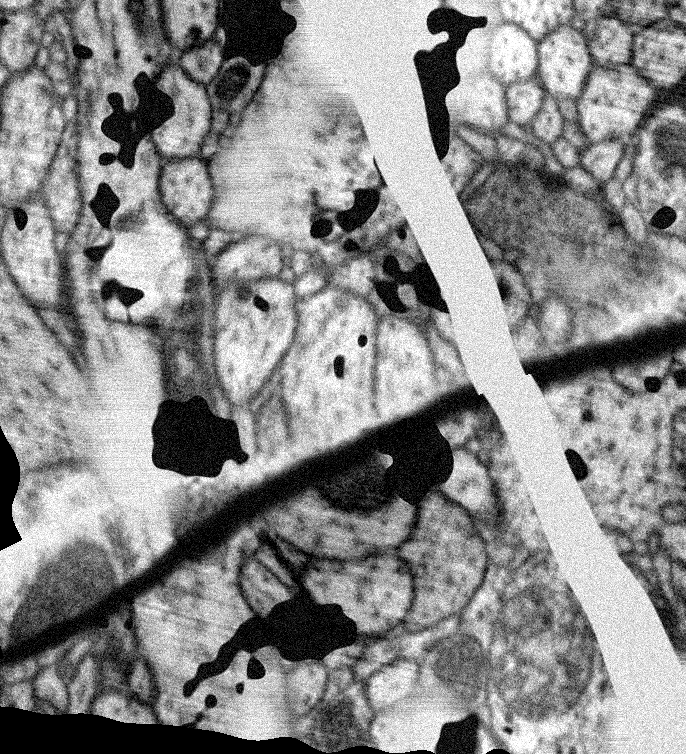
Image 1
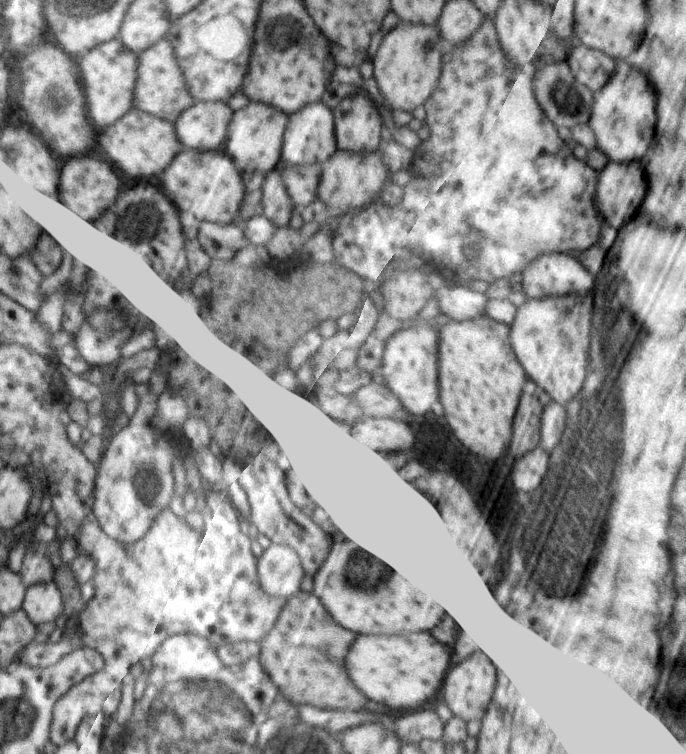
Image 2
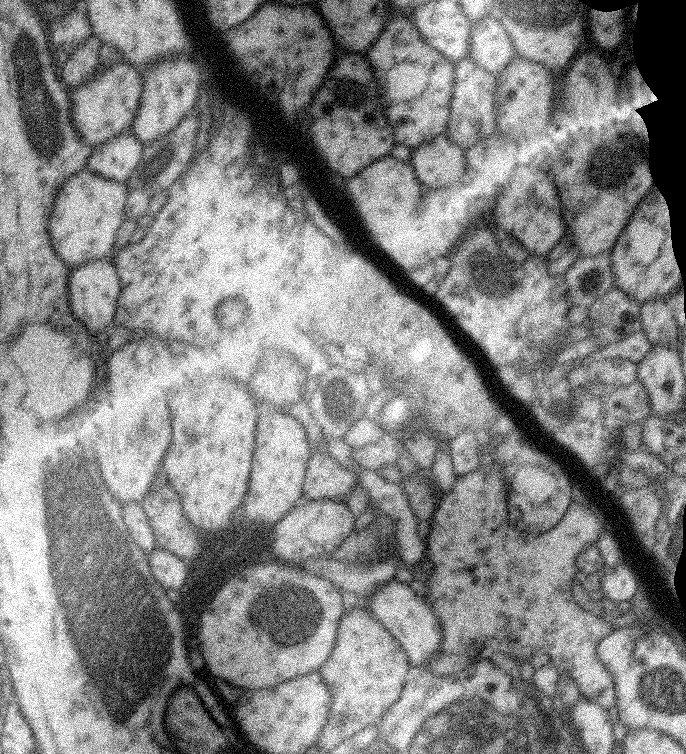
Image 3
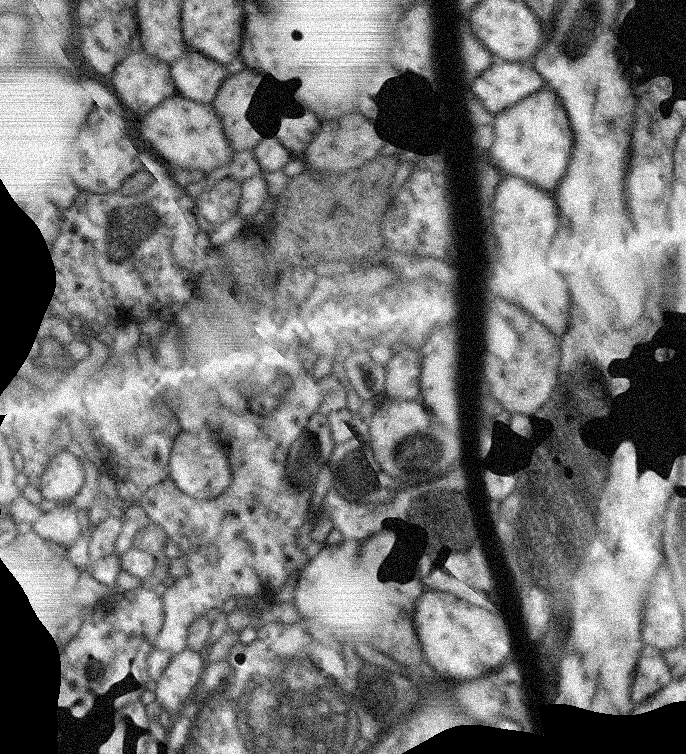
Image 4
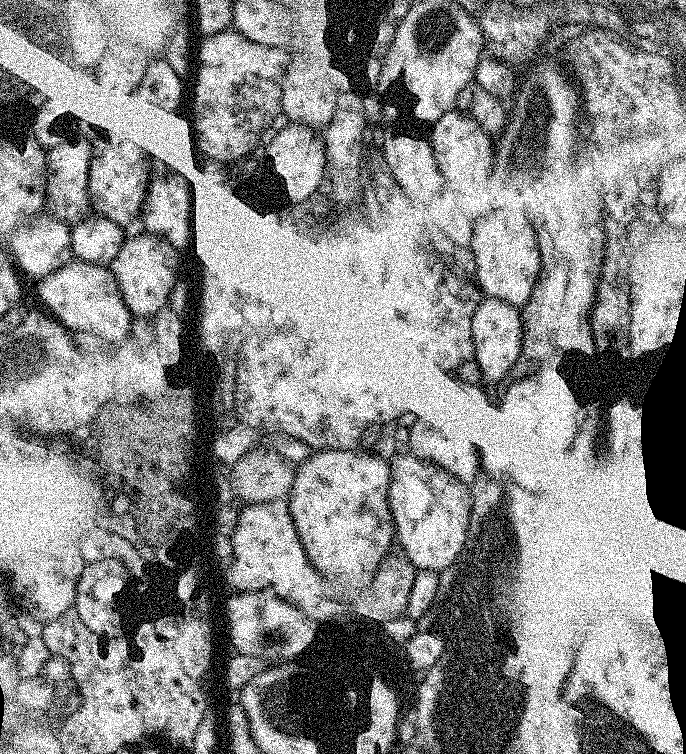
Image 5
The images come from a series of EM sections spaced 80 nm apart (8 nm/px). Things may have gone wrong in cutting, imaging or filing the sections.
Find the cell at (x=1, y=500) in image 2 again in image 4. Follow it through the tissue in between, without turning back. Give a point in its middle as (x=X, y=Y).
(x=63, y=478)

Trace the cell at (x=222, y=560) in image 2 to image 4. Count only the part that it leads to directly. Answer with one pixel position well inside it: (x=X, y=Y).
(x=244, y=543)

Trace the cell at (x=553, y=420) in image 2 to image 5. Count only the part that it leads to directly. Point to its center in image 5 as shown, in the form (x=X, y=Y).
(x=423, y=595)

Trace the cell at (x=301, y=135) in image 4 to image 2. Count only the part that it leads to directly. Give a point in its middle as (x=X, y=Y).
(x=303, y=182)

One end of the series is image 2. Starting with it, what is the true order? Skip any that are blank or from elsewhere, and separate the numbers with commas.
2, 1, 3, 5, 4

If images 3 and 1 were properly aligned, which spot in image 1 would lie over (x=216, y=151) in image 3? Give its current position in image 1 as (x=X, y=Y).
(x=293, y=77)

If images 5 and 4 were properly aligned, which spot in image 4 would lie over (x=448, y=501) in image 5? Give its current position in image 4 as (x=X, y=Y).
(x=536, y=336)

